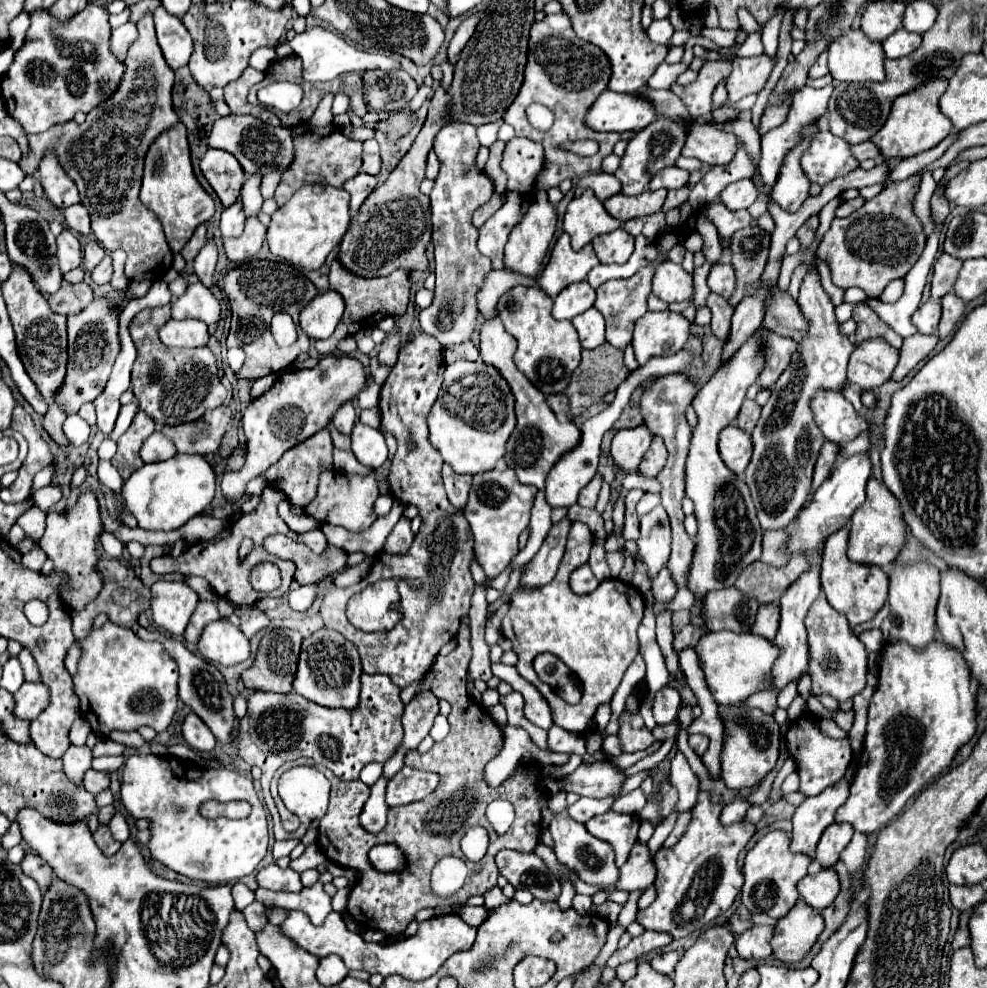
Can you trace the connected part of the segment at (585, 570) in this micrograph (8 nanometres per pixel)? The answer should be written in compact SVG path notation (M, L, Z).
M583 565L581 569L575 569L573 575L571 575L571 581L569 581L569 583L571 583L573 593L577 593L577 595L591 593L591 591L599 585L599 581L593 577L589 565Z

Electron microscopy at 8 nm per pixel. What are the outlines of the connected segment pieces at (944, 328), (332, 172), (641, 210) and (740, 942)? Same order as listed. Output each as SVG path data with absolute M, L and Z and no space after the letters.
M955 293L945 295L941 303L943 303L943 317L941 317L941 323L939 323L939 337L945 339L945 337L953 335L957 323L965 315L965 303Z
M327 125L321 129L309 129L303 135L295 137L295 159L293 165L283 173L281 183L275 191L275 201L279 205L287 203L291 195L307 185L307 183L327 183L333 187L341 187L347 179L355 177L361 167L361 141L347 139L335 125Z
M659 189L659 191L643 191L641 195L613 195L609 197L603 205L605 209L619 221L629 221L635 217L645 217L645 215L653 215L657 211L661 211L663 201L665 201L667 191Z
M757 925L739 935L735 947L741 959L767 959L771 957L769 939L773 937L773 927Z

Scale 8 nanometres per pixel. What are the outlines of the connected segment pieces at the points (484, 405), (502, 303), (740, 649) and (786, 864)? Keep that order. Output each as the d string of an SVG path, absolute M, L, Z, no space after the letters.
M455 361L445 369L441 393L427 417L429 441L457 473L477 475L495 469L515 429L513 395L505 379L481 361Z
M515 285L507 293L503 293L497 301L497 315L505 325L507 333L517 339L517 351L513 361L517 369L545 395L563 393L571 371L579 365L581 345L577 339L577 331L571 321L557 321L551 317L553 299L545 295L537 287Z
M709 631L699 639L695 651L705 673L707 687L719 705L735 705L737 701L745 701L757 689L767 689L771 665L779 655L779 649L771 641L753 633L733 631Z
M783 831L765 833L745 857L745 865L743 865L745 883L743 883L743 891L741 891L743 905L751 913L765 913L773 919L783 917L785 913L789 913L789 909L799 899L797 881L807 875L809 863L811 863L809 857L789 851L787 833L783 833Z

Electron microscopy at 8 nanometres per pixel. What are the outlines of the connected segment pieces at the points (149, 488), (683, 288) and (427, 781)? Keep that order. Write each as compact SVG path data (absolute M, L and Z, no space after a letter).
M181 455L161 461L147 463L133 471L123 483L123 503L129 515L135 517L137 527L147 531L173 531L199 515L213 499L215 471L201 455Z
M667 259L655 269L653 295L667 303L687 301L693 297L693 279L681 265Z
M403 767L395 777L387 783L387 805L399 807L413 801L419 801L435 791L439 783L437 773L429 771L417 771L413 767Z

